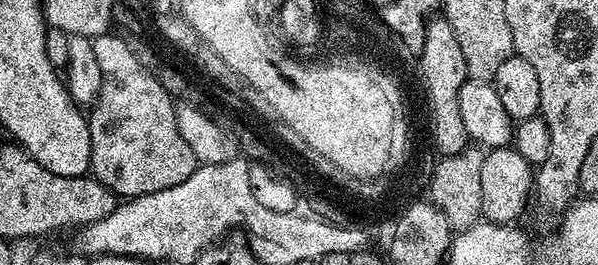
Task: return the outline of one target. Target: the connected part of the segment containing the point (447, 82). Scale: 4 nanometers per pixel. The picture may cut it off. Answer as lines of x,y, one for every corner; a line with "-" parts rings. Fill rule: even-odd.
436,17
427,23
422,47
418,48
419,79
427,90
427,107
430,120
436,124
436,137
431,143
438,143
443,151
453,155
461,153
469,146
465,133
465,125
461,121
461,113
457,109
457,97
461,93
461,85
468,81
465,69
465,56
461,54
461,45
453,34
453,25
442,17

